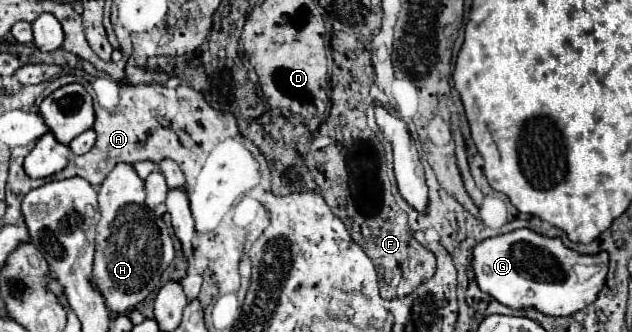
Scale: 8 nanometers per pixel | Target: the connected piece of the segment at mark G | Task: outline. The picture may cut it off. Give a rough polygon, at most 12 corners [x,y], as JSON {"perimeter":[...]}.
{"perimeter":[[530,228],[480,242],[480,290],[570,316],[598,298],[608,254]]}

